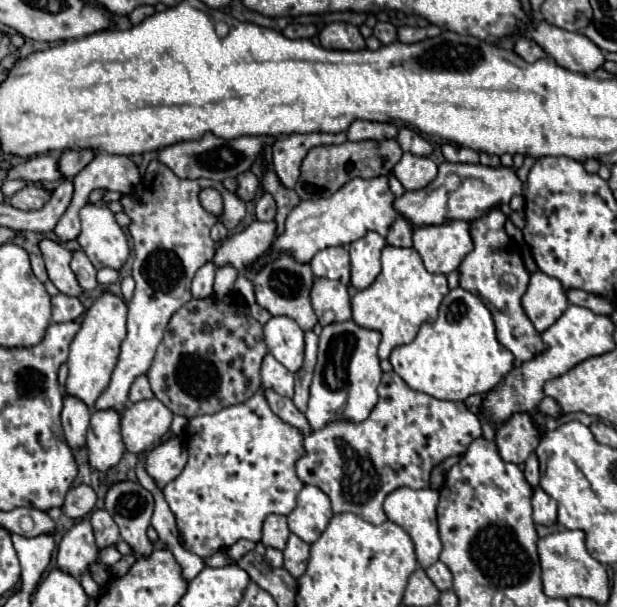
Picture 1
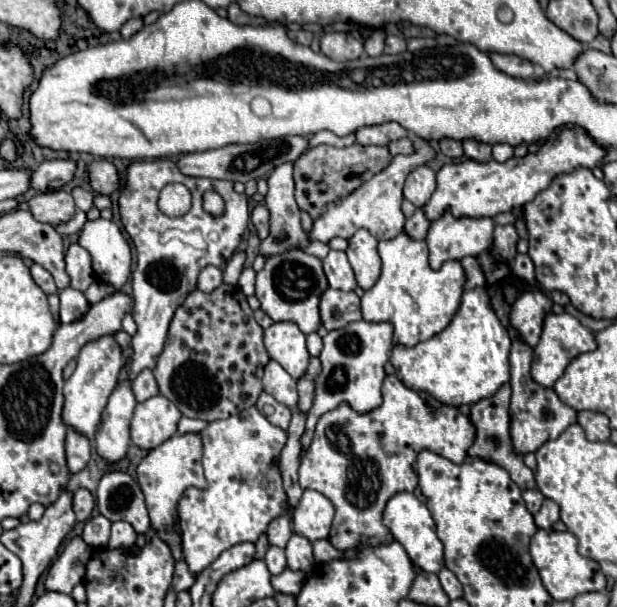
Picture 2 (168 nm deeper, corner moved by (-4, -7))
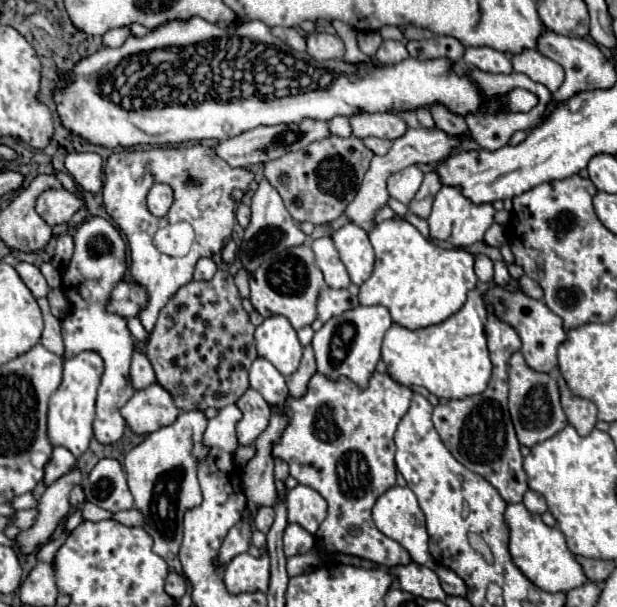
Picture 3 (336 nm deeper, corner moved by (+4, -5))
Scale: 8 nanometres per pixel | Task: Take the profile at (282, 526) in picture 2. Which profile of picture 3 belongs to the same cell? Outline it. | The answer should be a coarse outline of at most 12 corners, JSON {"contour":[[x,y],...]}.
{"contour":[[260,507],[254,517],[254,527],[268,533],[274,521],[272,507]]}

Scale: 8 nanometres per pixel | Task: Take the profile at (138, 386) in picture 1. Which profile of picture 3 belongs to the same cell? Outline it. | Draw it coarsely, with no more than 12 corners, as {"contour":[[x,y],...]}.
{"contour":[[134,353],[130,377],[136,389],[156,381],[146,353]]}

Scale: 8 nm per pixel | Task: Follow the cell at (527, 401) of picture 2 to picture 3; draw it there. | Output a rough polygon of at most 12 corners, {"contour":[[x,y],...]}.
{"contour":[[508,361],[510,415],[534,447],[566,427],[552,375]]}

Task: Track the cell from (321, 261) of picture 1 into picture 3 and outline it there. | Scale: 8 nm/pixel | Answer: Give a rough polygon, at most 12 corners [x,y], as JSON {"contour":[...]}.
{"contour":[[330,237],[314,239],[316,265],[328,287],[348,287],[350,277]]}

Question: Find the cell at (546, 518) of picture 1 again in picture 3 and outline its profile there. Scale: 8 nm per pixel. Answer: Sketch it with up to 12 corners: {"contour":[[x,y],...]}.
{"contour":[[532,489],[524,493],[528,511],[542,515],[546,501],[540,493]]}

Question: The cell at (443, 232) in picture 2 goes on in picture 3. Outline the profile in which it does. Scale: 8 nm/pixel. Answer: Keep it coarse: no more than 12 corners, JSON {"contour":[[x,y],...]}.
{"contour":[[444,185],[428,217],[430,237],[458,247],[484,239],[490,203]]}

